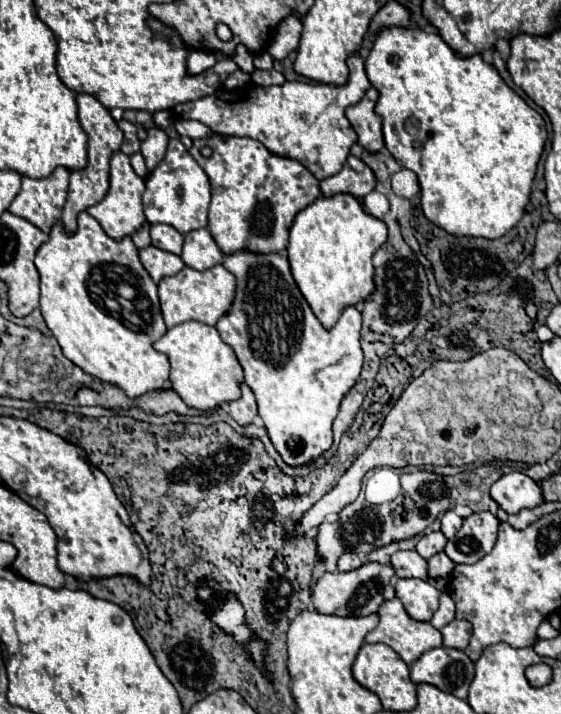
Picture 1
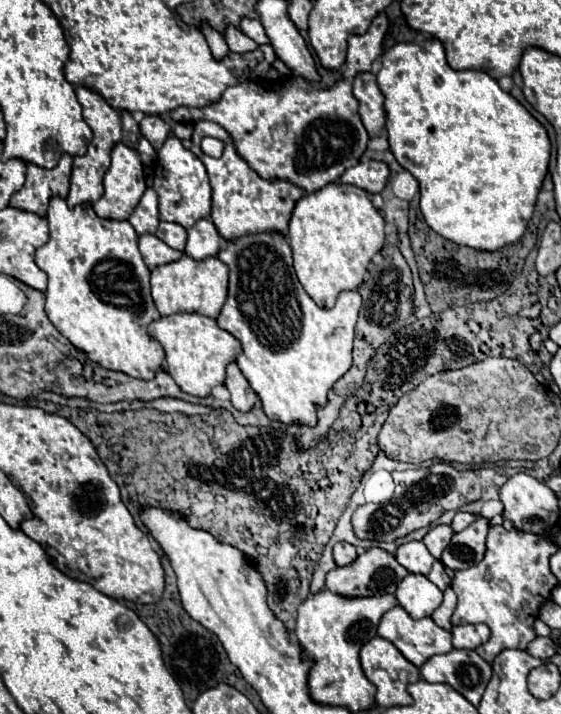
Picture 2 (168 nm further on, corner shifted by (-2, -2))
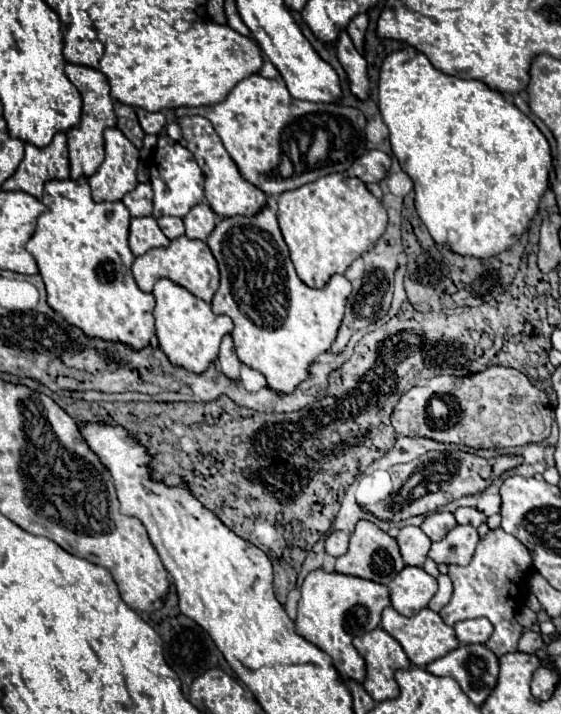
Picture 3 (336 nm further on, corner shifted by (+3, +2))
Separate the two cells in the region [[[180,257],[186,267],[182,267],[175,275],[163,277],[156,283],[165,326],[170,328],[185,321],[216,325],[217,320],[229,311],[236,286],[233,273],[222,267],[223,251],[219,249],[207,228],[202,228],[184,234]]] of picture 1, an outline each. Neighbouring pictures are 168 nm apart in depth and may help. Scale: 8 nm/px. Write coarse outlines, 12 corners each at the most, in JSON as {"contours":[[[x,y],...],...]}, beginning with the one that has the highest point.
{"contours":[[[207,228],[184,234],[180,257],[205,271],[224,254]],[[222,264],[186,266],[158,280],[167,328],[214,326],[233,303],[236,279]]]}

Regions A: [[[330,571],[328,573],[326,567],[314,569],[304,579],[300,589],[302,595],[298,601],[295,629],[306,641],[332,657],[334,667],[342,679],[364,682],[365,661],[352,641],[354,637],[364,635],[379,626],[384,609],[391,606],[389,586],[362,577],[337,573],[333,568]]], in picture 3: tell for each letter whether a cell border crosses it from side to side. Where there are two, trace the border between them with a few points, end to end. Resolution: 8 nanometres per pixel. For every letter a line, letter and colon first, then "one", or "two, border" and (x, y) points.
A: one

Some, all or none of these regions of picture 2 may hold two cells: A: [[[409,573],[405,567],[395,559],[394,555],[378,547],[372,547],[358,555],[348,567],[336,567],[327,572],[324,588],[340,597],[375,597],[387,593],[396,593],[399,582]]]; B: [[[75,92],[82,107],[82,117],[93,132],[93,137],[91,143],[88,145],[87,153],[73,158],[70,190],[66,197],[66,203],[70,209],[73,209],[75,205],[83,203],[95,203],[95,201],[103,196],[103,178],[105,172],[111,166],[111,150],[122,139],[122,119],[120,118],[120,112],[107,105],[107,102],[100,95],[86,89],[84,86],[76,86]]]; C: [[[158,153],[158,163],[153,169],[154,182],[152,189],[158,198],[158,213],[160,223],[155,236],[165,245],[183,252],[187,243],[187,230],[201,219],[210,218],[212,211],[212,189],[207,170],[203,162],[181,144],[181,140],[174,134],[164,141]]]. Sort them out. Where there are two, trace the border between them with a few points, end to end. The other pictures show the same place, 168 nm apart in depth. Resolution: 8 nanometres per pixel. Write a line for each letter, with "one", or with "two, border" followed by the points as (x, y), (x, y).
A: one
B: one
C: two, border (160, 221), (177, 222), (186, 230)

